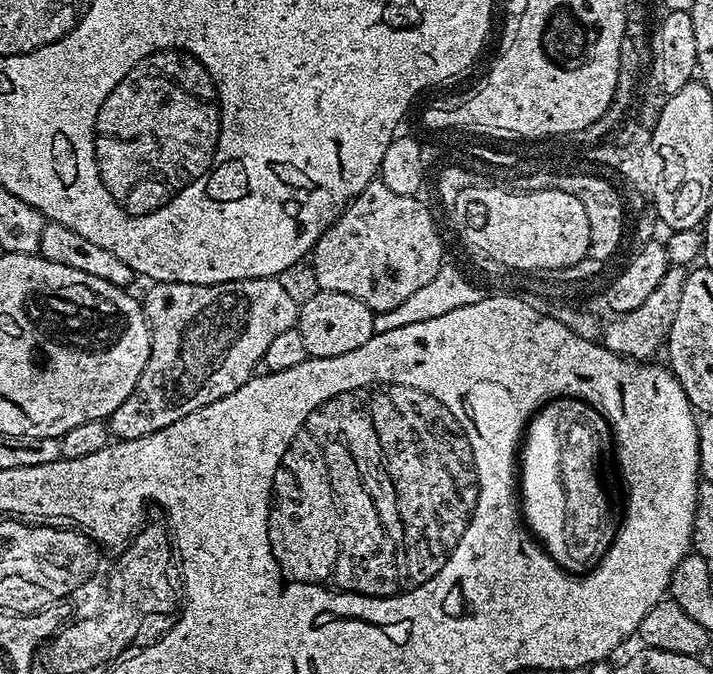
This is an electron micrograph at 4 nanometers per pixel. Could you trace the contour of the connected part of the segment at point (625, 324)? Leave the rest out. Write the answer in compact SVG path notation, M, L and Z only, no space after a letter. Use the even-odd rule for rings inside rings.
M670 266L658 282L658 290L638 306L638 310L630 310L613 315L612 321L602 328L602 343L605 348L617 352L619 356L627 356L629 360L648 362L653 359L656 351L665 347L670 326L674 326L674 314L678 314L678 306L682 302L682 288L686 286L689 269L684 266Z

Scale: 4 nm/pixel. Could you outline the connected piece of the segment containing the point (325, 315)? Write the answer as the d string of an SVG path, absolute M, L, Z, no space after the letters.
M320 291L310 302L299 305L298 327L309 357L338 358L338 354L353 354L374 335L374 313L366 302L350 298L350 294Z

